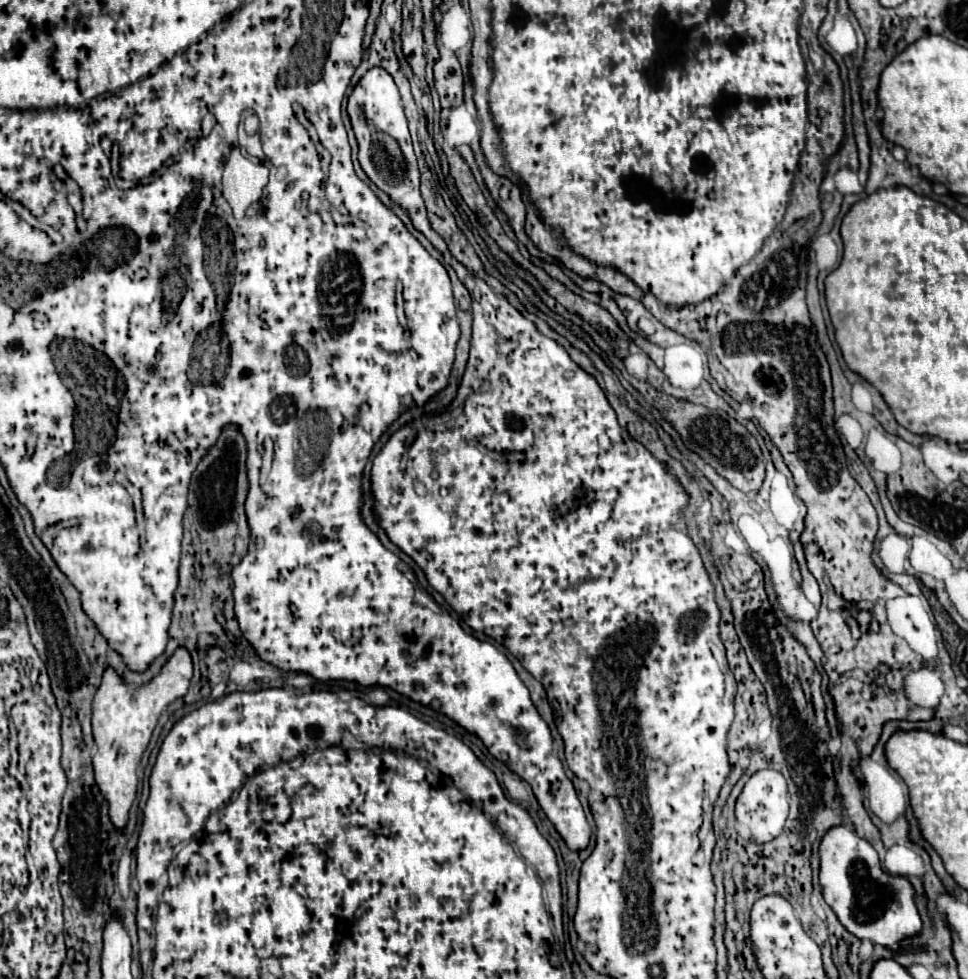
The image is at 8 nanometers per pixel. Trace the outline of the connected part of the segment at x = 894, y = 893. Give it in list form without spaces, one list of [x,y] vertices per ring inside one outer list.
[[[837,825],[825,831],[819,843],[819,883],[823,899],[835,911],[841,925],[859,939],[897,949],[905,937],[921,931],[915,893],[907,879],[893,877],[881,869],[877,851],[849,827]]]

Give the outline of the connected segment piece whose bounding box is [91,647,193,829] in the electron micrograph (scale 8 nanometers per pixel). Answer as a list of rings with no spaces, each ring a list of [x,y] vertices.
[[[179,647],[167,661],[167,665],[161,669],[161,673],[147,685],[141,685],[141,689],[135,695],[127,693],[125,683],[121,681],[121,677],[117,677],[117,673],[113,673],[113,669],[105,671],[103,681],[93,699],[91,725],[97,745],[97,753],[93,757],[93,773],[101,795],[109,803],[109,819],[115,825],[115,829],[123,829],[127,823],[129,807],[133,805],[137,795],[137,765],[141,763],[143,751],[149,745],[159,715],[175,699],[185,697],[191,677],[193,663],[187,649],[183,647]]]

